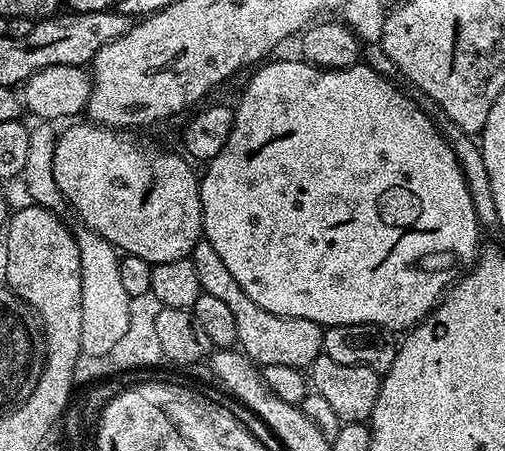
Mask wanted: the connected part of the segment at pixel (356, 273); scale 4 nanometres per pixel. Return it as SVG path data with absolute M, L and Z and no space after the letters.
M302 58L274 60L267 62L272 64L264 63L250 73L251 81L239 104L234 105L233 130L225 146L221 146L221 154L214 156L206 165L207 173L202 173L199 197L203 207L203 236L211 243L213 250L217 250L217 255L221 262L225 262L229 274L233 274L237 286L241 286L241 290L269 314L309 318L309 322L317 322L327 328L346 324L376 324L395 334L414 328L455 283L455 267L459 270L470 269L481 248L478 216L474 212L465 174L450 148L450 142L442 136L434 121L407 96L406 91L394 84L394 79L382 76L367 63L360 62L351 68L318 68Z

